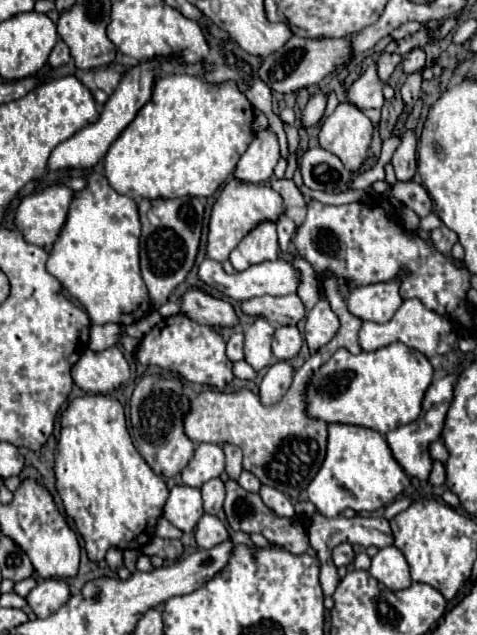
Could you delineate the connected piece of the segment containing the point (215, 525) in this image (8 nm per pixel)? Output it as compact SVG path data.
M203 514L203 518L197 524L195 538L197 538L199 548L213 548L213 546L229 540L229 532L227 532L225 524L217 516Z

